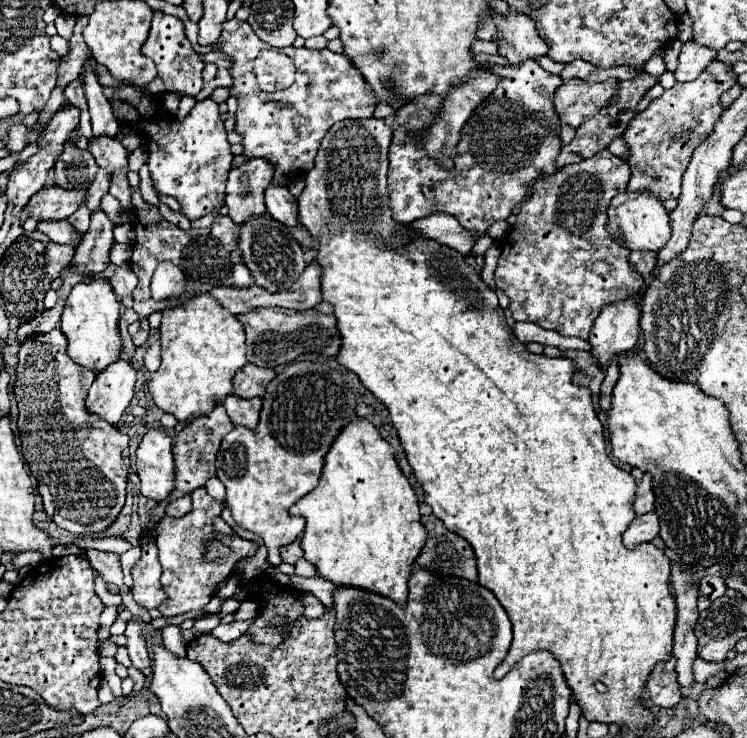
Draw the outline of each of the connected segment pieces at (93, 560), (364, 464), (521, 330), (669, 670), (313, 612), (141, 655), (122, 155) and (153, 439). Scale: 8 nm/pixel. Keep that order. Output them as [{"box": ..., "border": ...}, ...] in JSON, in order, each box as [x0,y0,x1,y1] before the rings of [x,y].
[{"box":[83,549,123,587],"border":[[[83,549],[83,553],[89,559],[89,563],[93,565],[93,569],[103,575],[105,581],[109,581],[109,583],[113,583],[117,587],[123,587],[123,573],[121,573],[117,553],[99,551],[99,549]]]},{"box":[291,419,427,607],"border":[[[355,419],[339,433],[339,439],[335,439],[331,451],[327,453],[319,485],[299,499],[291,507],[291,513],[301,515],[307,521],[301,549],[305,551],[305,559],[315,565],[323,579],[331,581],[335,587],[359,587],[389,597],[401,607],[407,605],[407,581],[411,577],[411,565],[425,545],[427,529],[421,525],[417,495],[407,477],[401,473],[393,457],[393,447],[381,439],[373,423],[367,419]]]},{"box":[513,323,589,351],"border":[[[515,323],[513,335],[525,345],[527,343],[541,343],[541,345],[551,345],[551,347],[559,347],[559,349],[585,349],[585,351],[589,351],[587,341],[561,337],[557,331],[547,331],[535,323]]]},{"box":[647,657,683,707],"border":[[[675,657],[667,663],[659,663],[655,665],[653,673],[649,675],[649,683],[647,683],[651,701],[659,707],[675,707],[681,697],[683,691],[677,683],[677,673],[675,673]]]},{"box":[303,593,325,617],"border":[[[303,593],[303,605],[305,605],[305,615],[307,617],[321,617],[325,613],[325,607],[311,595],[311,593]]]},{"box":[125,619,151,677],"border":[[[131,619],[127,623],[127,631],[125,631],[125,637],[127,637],[127,649],[129,649],[129,657],[131,657],[131,663],[145,675],[149,677],[151,673],[151,659],[149,659],[149,653],[147,653],[147,643],[145,643],[145,623],[139,621],[139,619]]]},{"box":[87,135,127,173],"border":[[[93,135],[89,139],[87,151],[95,157],[97,165],[109,173],[117,171],[119,167],[127,167],[127,149],[117,141],[117,137],[109,135]]]},{"box":[137,429,175,501],"border":[[[149,429],[137,447],[137,475],[141,479],[141,493],[153,501],[163,501],[175,489],[173,441],[163,429]]]}]

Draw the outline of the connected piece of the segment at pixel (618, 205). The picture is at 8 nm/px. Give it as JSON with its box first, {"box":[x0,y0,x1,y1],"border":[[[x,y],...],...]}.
{"box":[607,191,671,253],"border":[[[625,191],[625,193],[615,195],[615,199],[609,205],[607,215],[609,215],[609,223],[607,223],[609,235],[631,251],[655,251],[657,253],[671,235],[669,213],[665,211],[665,207],[659,199],[655,199],[653,195],[647,195],[647,193]]]}

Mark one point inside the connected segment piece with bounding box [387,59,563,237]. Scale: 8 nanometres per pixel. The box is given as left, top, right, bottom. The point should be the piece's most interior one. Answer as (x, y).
(500, 153)

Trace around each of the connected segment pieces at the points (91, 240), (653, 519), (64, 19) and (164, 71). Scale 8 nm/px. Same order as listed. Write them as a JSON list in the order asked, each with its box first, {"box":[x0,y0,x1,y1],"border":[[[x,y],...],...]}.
[{"box":[71,209,113,275],"border":[[[99,209],[97,213],[91,215],[91,227],[77,245],[71,267],[75,267],[75,271],[81,271],[83,275],[103,273],[109,265],[111,243],[113,243],[113,223]]]},{"box":[623,511,659,549],"border":[[[651,511],[647,515],[639,515],[631,521],[629,529],[623,533],[623,543],[627,549],[635,549],[641,543],[651,543],[659,535],[659,519]]]},{"box":[55,13,75,39],"border":[[[61,13],[61,15],[55,19],[55,27],[57,27],[57,35],[61,35],[63,39],[71,39],[73,27],[75,27],[75,17]]]},{"box":[141,11,205,97],"border":[[[157,11],[153,15],[151,33],[149,33],[145,45],[141,47],[141,53],[155,61],[157,75],[163,81],[167,91],[173,91],[173,93],[179,93],[179,95],[189,95],[189,97],[195,97],[201,91],[201,87],[203,87],[201,71],[203,71],[205,63],[201,63],[201,57],[195,53],[191,41],[187,39],[185,25],[183,25],[181,19]]]}]

